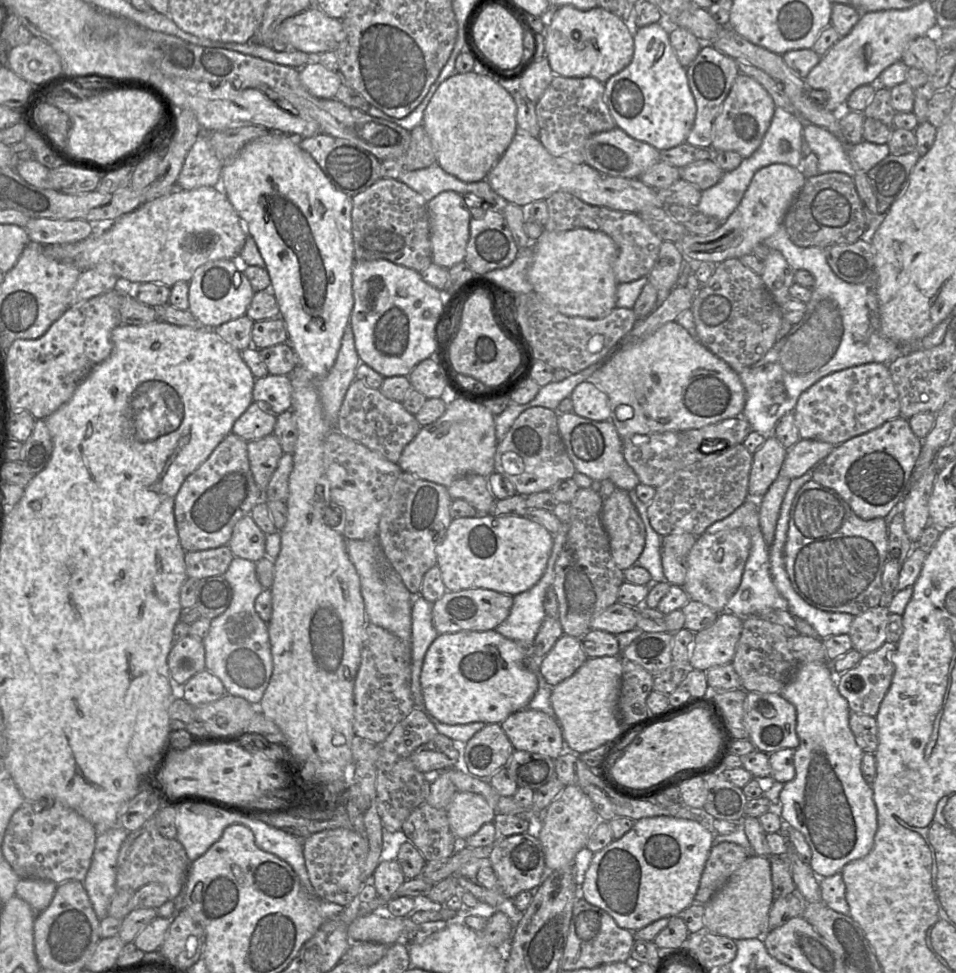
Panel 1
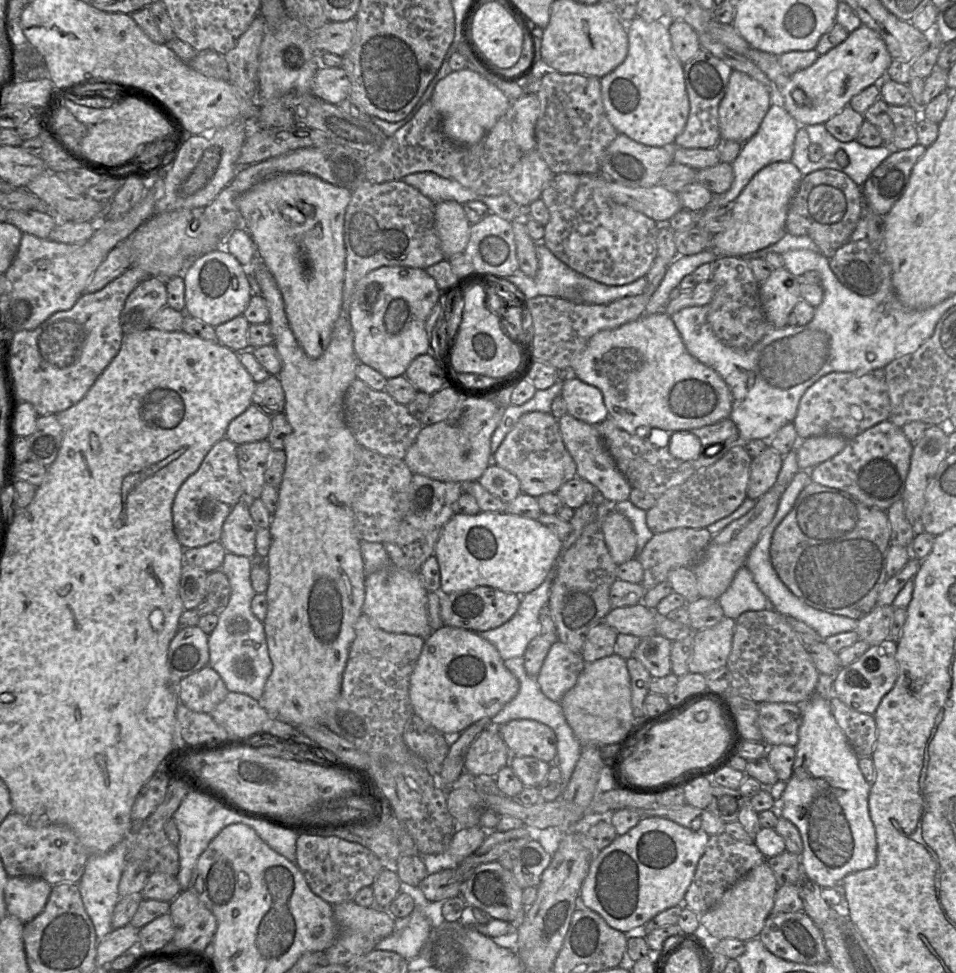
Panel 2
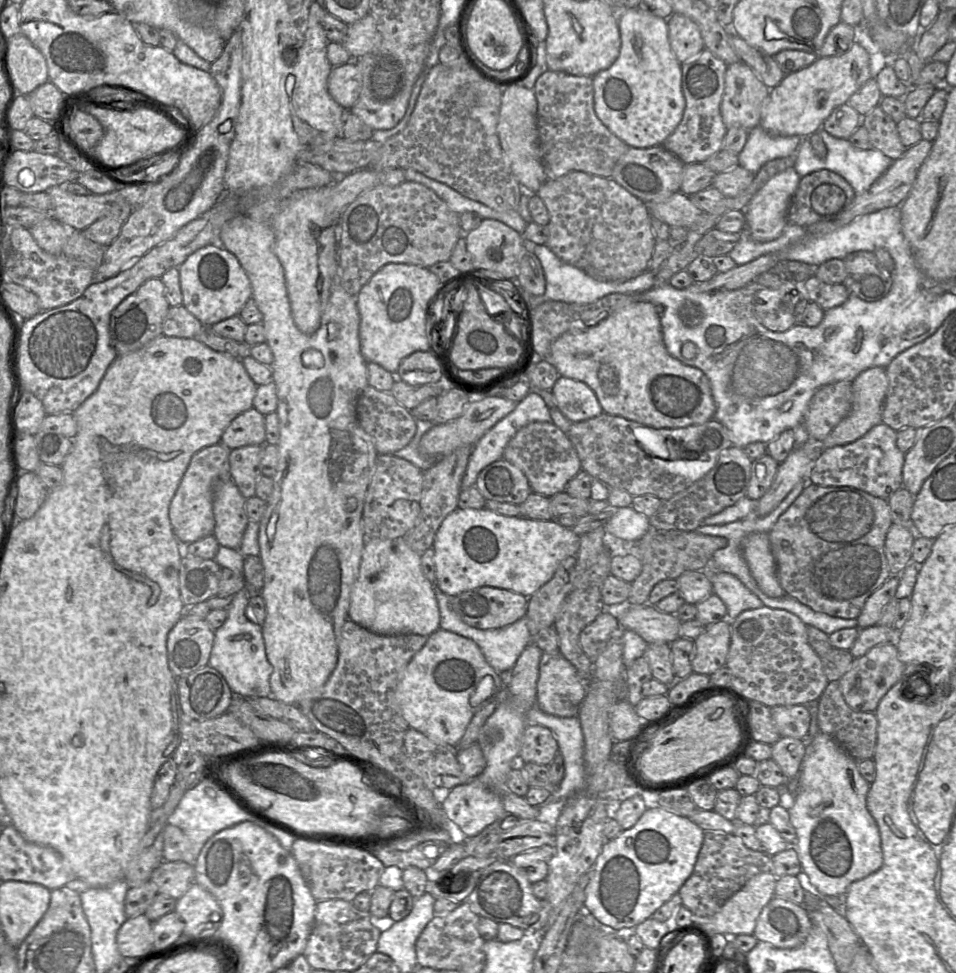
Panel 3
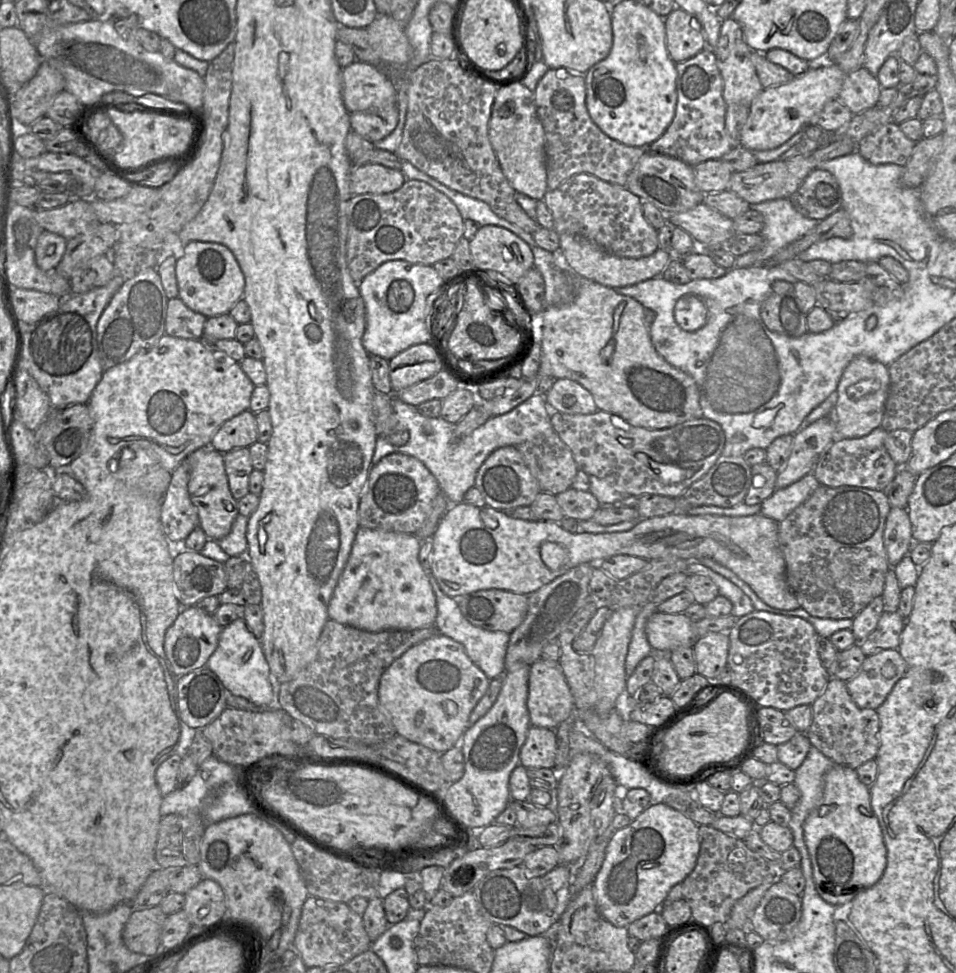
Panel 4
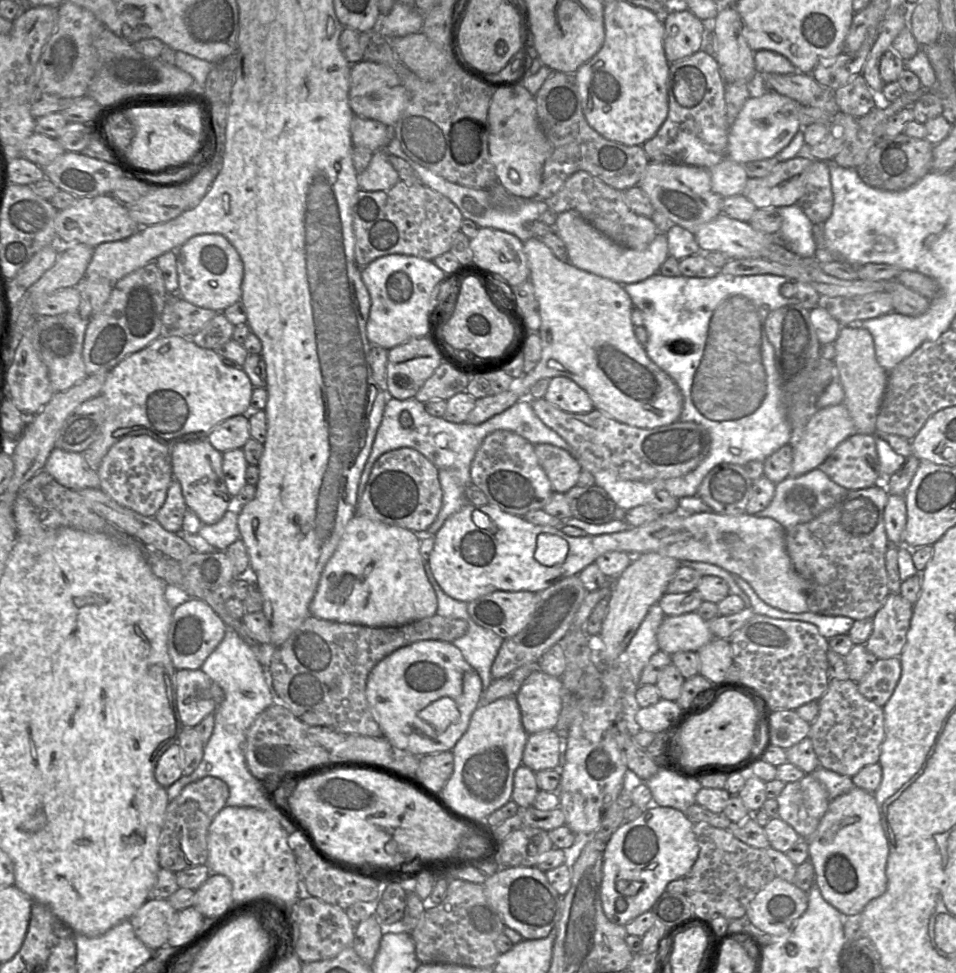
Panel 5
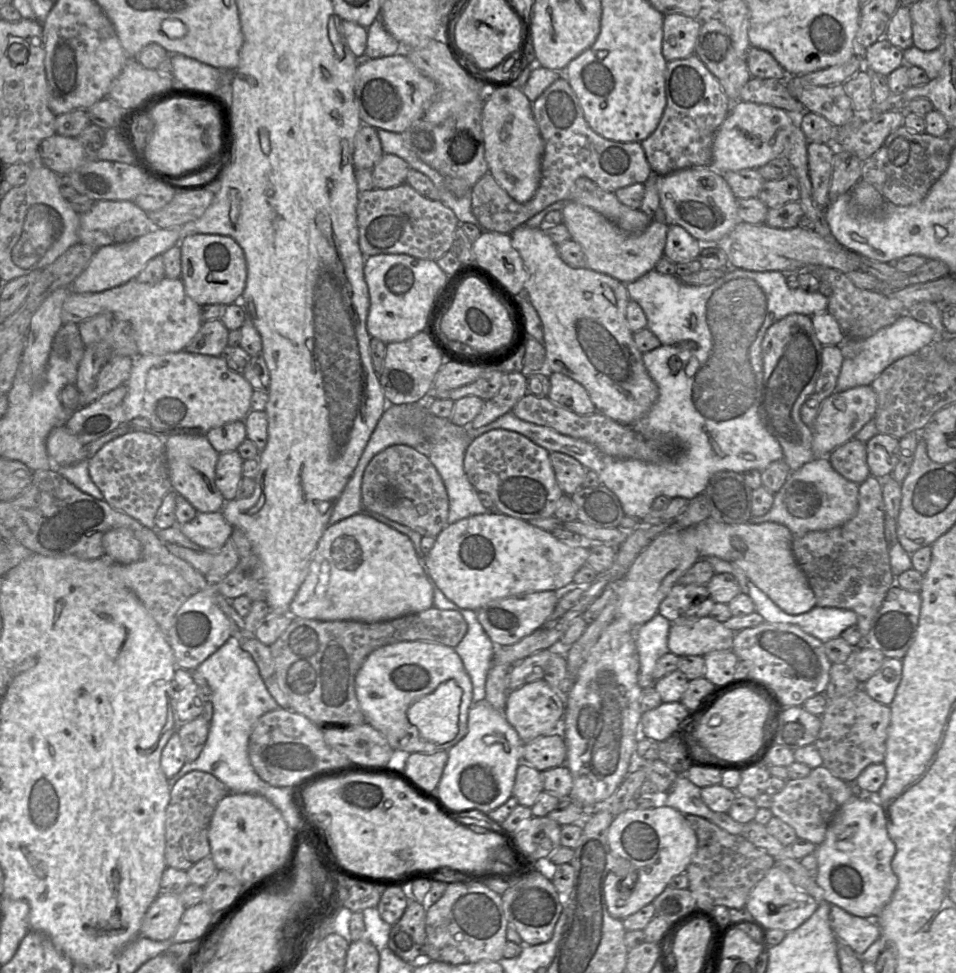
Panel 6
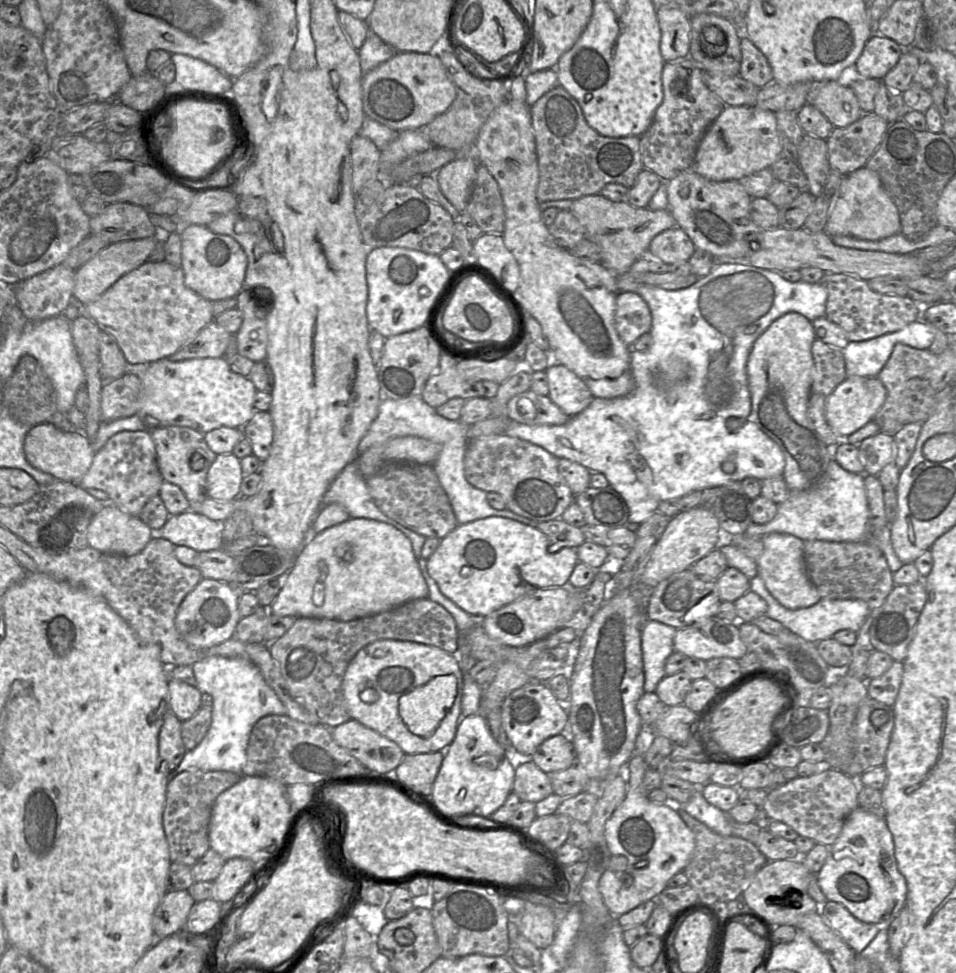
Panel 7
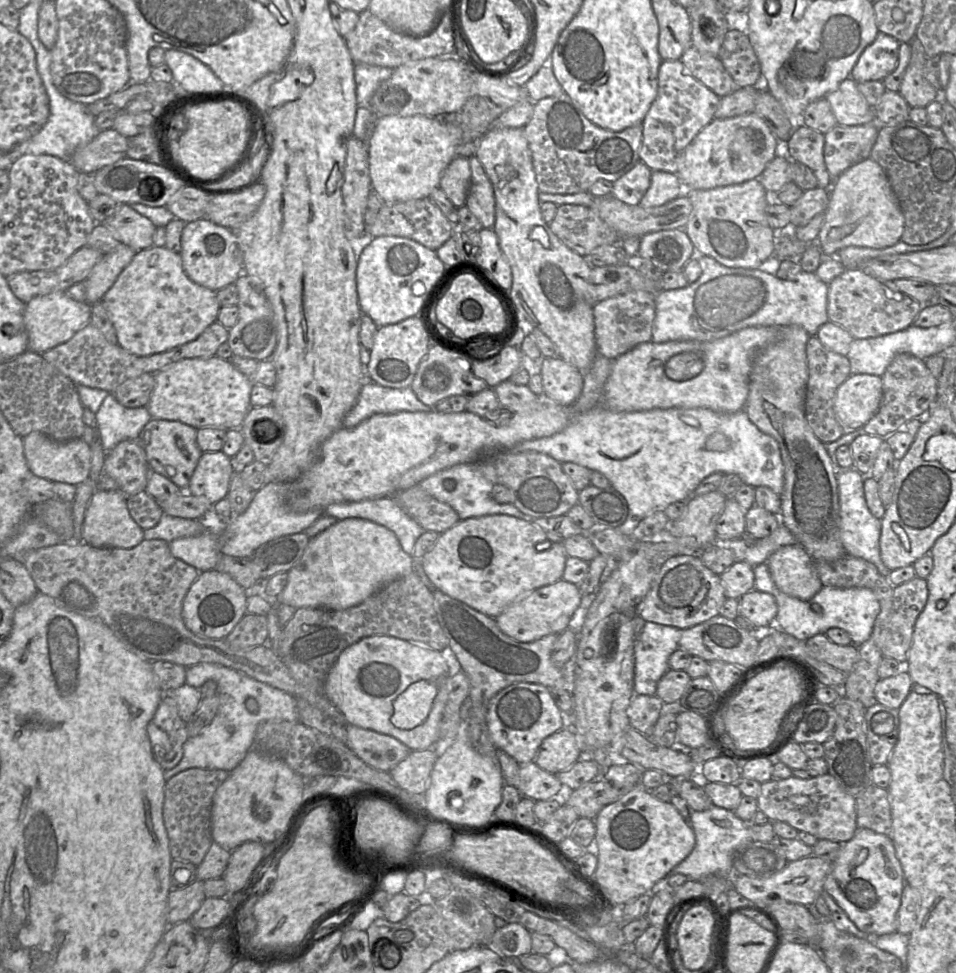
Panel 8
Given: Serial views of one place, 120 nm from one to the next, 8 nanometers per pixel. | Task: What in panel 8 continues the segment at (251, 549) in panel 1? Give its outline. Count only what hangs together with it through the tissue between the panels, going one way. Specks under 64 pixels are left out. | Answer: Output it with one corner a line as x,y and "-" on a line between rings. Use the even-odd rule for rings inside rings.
154,419
141,430
137,441
145,451
149,468
174,482
186,491
191,476
202,454
196,442
197,429
180,421

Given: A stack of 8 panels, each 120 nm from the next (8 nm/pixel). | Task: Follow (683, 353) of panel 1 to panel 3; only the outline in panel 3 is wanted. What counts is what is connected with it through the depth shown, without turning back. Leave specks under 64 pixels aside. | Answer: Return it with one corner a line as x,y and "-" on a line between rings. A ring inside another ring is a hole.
634,301
594,326
567,331
552,343
549,361
560,376
588,385
606,414
653,428
682,428
714,418
716,407
708,378
668,353
653,303

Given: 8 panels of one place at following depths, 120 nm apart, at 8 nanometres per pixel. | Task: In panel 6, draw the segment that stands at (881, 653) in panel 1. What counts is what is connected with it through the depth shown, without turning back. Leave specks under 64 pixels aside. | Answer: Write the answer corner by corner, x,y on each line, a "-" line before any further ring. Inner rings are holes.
885,658
879,670
861,684
861,687
877,702
890,706
900,684
902,672
902,659

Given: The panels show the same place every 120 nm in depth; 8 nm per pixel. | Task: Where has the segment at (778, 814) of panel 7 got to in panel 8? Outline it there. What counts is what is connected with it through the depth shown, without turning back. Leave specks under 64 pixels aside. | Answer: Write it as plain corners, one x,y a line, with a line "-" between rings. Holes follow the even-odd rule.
829,773
808,779
791,776
761,783
761,793
757,803
758,809
769,821
785,822
798,832
810,833
818,840
827,839
844,844
853,838
858,829
856,798
846,793

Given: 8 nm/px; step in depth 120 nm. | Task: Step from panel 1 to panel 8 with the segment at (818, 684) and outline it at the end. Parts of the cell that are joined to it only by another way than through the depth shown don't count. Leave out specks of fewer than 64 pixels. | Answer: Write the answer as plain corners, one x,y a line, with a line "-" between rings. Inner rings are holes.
858,828
853,838
841,844
824,883
826,891
856,927
868,935
897,932
905,876
890,836

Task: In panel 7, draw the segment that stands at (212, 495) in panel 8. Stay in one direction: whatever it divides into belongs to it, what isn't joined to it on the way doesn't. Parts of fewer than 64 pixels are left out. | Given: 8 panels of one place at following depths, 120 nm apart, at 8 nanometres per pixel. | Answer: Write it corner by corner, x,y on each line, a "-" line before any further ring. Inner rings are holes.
232,453
218,454
207,473
207,497
217,501
239,497
243,476
240,459

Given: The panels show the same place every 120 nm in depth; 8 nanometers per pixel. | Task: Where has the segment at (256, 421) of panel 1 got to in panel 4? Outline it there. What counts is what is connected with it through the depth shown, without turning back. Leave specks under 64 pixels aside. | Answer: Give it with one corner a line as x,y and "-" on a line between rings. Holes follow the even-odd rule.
249,409
225,421
213,434
210,446
223,453
249,447
257,441
255,413

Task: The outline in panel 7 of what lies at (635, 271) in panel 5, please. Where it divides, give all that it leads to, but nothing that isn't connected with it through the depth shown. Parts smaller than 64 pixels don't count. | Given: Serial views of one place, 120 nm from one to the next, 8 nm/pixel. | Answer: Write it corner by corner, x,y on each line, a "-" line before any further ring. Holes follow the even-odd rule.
602,194
574,199
569,210
585,227
586,238
584,239
590,239
599,245
600,263
614,274
628,272
637,259
648,256
650,243
656,235
676,226
676,220
669,209
638,208
628,201
612,201

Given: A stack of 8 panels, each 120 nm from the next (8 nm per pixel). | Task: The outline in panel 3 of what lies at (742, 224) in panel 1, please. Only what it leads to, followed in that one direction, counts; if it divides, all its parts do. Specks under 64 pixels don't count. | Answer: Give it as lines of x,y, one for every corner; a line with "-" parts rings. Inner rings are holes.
788,168
770,178
743,210
746,227
757,242
777,239
788,224
788,209
801,177

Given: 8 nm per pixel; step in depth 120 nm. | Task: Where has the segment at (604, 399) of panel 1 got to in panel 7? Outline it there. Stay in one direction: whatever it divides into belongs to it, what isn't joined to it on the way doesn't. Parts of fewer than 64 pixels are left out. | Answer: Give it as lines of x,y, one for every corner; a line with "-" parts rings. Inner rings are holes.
551,362
545,373
548,397
567,416
581,413
594,399
585,382
565,366

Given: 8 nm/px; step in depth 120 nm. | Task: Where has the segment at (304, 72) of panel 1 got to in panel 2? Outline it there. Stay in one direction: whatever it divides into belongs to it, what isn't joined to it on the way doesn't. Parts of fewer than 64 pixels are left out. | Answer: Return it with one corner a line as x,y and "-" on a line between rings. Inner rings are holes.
321,66
314,76
311,93
316,97
338,105
350,95
350,81
340,67

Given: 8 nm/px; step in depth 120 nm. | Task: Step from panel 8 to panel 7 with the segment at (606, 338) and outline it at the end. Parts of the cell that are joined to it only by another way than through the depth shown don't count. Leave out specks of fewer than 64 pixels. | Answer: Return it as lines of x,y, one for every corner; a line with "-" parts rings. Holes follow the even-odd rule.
619,292
616,297
615,328
621,340
632,344
652,328
652,315
646,301
636,292

